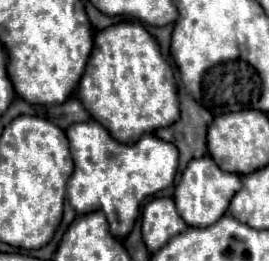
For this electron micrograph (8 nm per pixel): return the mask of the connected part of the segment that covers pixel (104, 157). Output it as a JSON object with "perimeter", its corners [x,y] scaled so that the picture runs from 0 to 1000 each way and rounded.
{"perimeter":[[[364,464],[275,471],[245,494],[260,540],[260,586],[275,602],[275,663],[253,686],[245,747],[290,824],[335,808],[387,808],[416,877],[416,900],[461,916],[513,824],[528,778],[587,732],[639,709],[662,655],[654,556],[602,540],[595,525],[543,510],[498,556],[439,548]]]}

